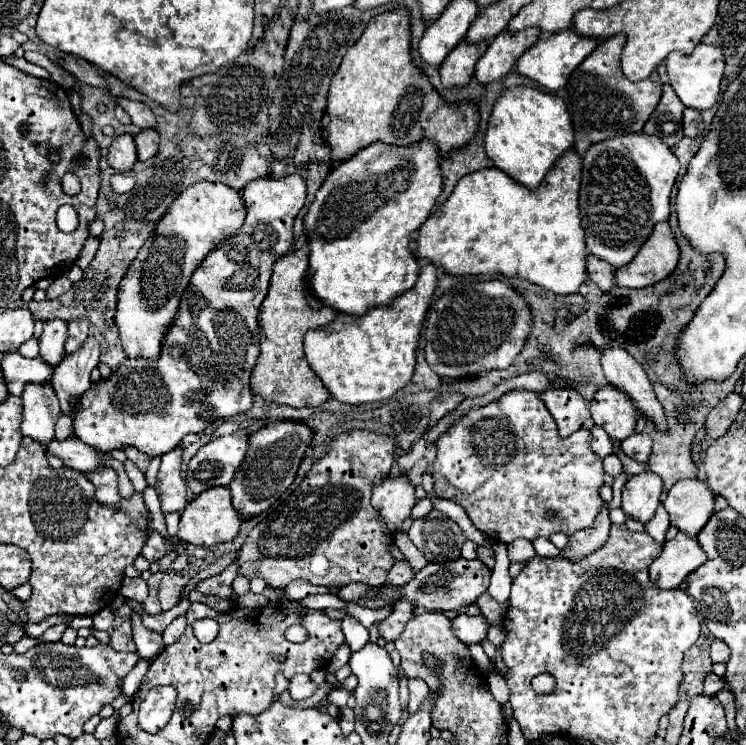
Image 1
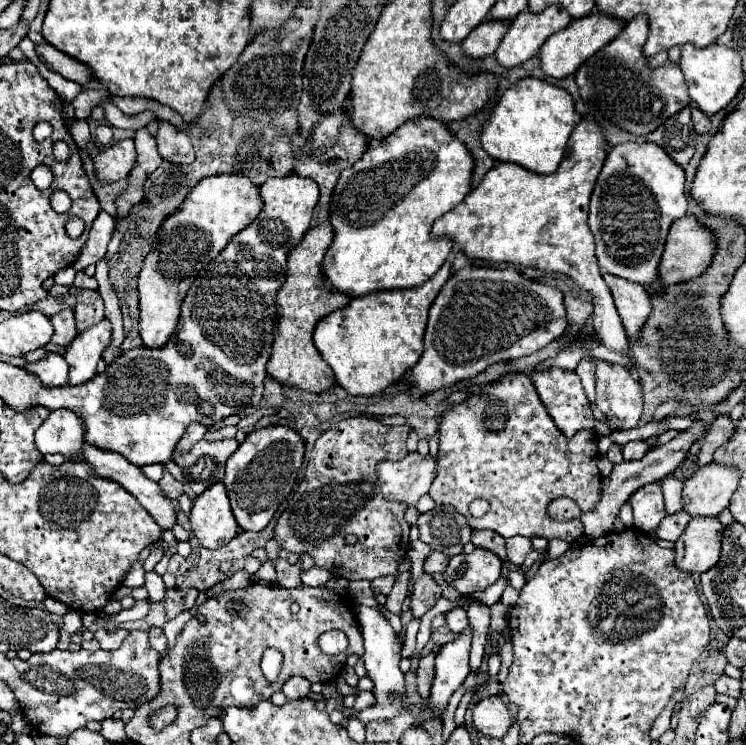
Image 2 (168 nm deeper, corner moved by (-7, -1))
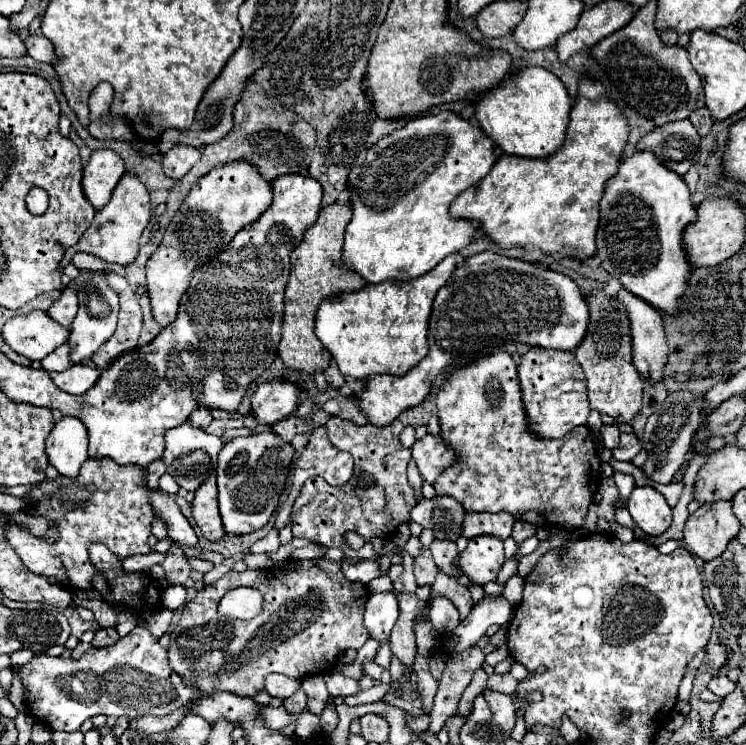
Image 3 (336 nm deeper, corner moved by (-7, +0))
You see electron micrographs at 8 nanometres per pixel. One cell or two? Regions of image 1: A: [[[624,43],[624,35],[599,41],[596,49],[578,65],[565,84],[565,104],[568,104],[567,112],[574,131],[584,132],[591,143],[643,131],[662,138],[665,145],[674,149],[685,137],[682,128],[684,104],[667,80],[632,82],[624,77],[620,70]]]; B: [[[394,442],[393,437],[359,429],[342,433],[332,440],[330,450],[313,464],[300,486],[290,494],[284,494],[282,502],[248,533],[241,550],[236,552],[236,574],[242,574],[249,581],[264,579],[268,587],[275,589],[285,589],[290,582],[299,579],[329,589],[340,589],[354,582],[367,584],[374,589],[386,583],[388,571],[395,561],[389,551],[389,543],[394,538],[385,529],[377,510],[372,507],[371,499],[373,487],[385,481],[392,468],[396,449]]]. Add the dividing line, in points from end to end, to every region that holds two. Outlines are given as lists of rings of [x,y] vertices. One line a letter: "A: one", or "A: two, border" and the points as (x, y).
A: two, border (660, 82), (660, 97), (649, 118), (643, 124), (643, 130)
B: one

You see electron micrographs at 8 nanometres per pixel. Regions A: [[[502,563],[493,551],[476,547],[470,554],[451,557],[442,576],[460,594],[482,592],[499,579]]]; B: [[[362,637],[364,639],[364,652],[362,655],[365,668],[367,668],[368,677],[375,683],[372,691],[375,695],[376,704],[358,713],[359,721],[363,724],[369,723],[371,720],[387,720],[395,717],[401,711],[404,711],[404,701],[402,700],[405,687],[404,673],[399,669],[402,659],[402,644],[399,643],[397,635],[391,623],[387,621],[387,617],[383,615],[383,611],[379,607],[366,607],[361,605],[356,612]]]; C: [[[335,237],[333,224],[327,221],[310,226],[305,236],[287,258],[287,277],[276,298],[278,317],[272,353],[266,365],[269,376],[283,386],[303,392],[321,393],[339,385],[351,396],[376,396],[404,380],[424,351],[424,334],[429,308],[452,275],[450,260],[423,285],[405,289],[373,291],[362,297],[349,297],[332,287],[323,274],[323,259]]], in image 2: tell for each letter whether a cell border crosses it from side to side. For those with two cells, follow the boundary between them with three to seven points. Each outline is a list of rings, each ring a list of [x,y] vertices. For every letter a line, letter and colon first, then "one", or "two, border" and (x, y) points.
A: one
B: one
C: two, border (351, 298), (345, 306), (329, 312), (312, 332), (314, 346), (332, 370), (336, 384)

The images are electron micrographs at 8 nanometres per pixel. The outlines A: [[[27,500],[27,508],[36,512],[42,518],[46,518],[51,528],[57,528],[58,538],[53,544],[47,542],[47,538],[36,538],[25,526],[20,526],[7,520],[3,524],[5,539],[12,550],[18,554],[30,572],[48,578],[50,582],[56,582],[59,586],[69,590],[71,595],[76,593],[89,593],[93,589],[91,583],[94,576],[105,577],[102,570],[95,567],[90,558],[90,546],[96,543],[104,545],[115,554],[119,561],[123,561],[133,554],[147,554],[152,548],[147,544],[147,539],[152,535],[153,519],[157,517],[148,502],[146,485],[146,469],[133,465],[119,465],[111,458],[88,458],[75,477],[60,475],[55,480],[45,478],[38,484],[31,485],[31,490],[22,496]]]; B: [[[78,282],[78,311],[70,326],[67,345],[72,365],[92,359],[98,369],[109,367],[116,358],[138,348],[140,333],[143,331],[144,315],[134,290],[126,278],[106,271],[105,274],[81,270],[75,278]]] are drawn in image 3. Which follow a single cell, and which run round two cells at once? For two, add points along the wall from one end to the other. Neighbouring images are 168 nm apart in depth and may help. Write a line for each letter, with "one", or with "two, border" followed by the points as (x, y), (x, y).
A: one
B: two, border (105, 274), (105, 281), (118, 298), (117, 325), (112, 334), (92, 354), (92, 358)

